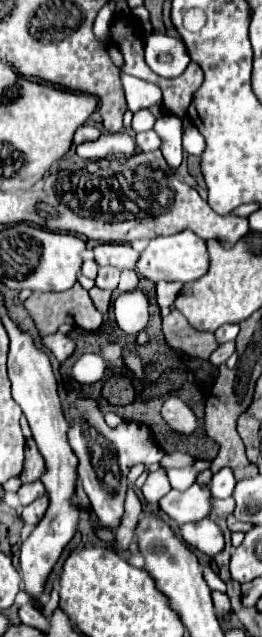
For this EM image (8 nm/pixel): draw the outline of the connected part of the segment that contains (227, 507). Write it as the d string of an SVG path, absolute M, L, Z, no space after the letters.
M214 498L214 514L210 514L210 518L216 522L216 524L220 524L220 528L222 528L222 532L224 532L224 536L226 538L230 538L230 530L228 530L228 526L226 526L226 518L230 516L234 512L234 500L230 498L230 500L216 500Z

